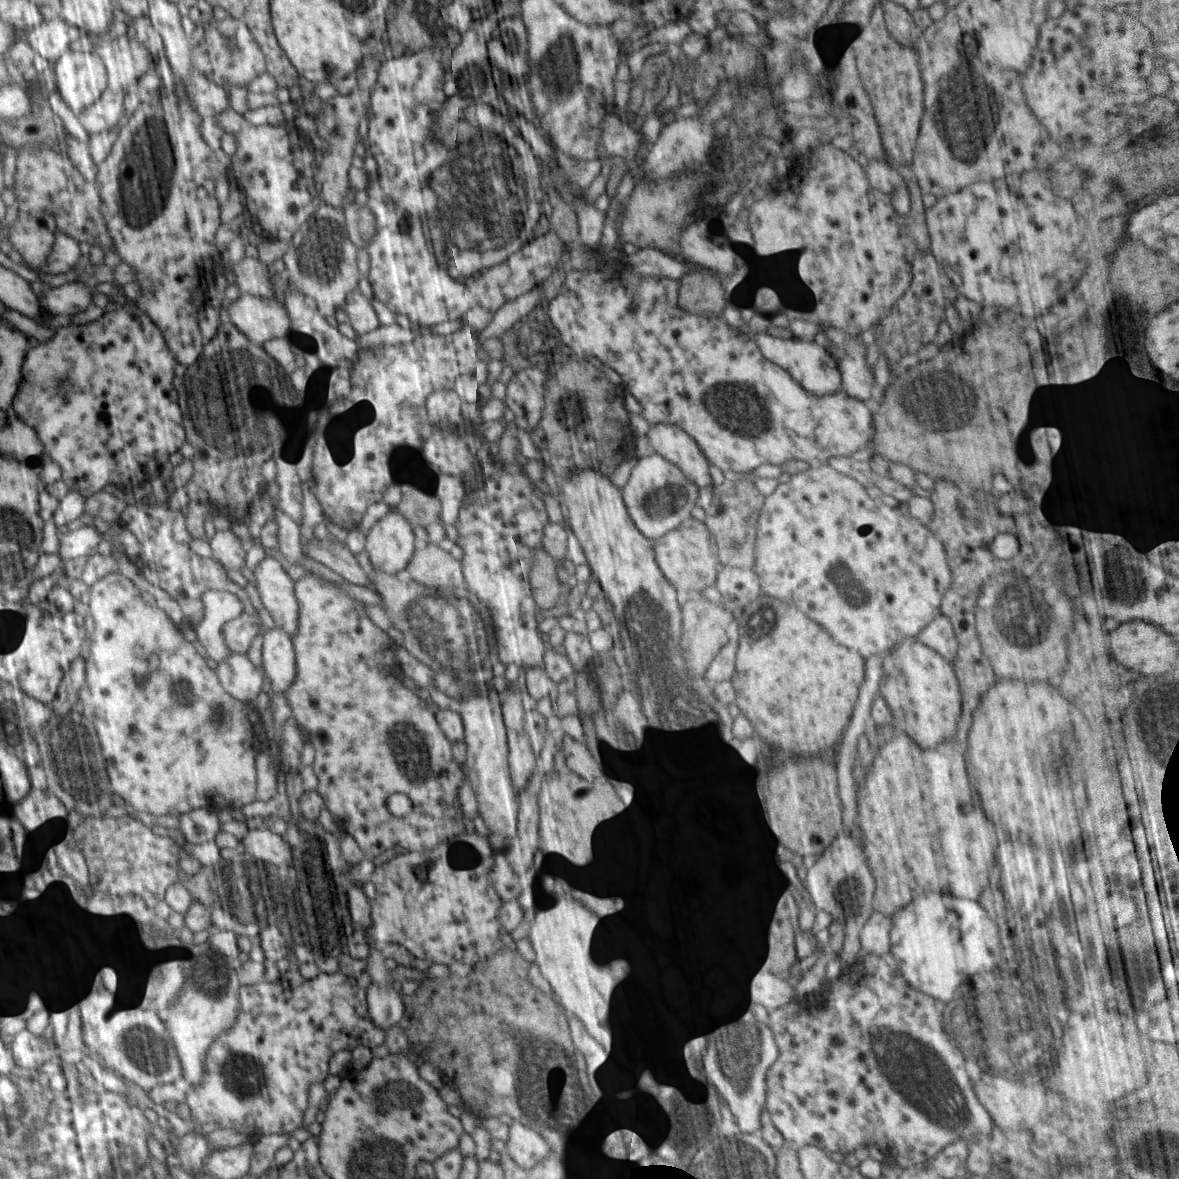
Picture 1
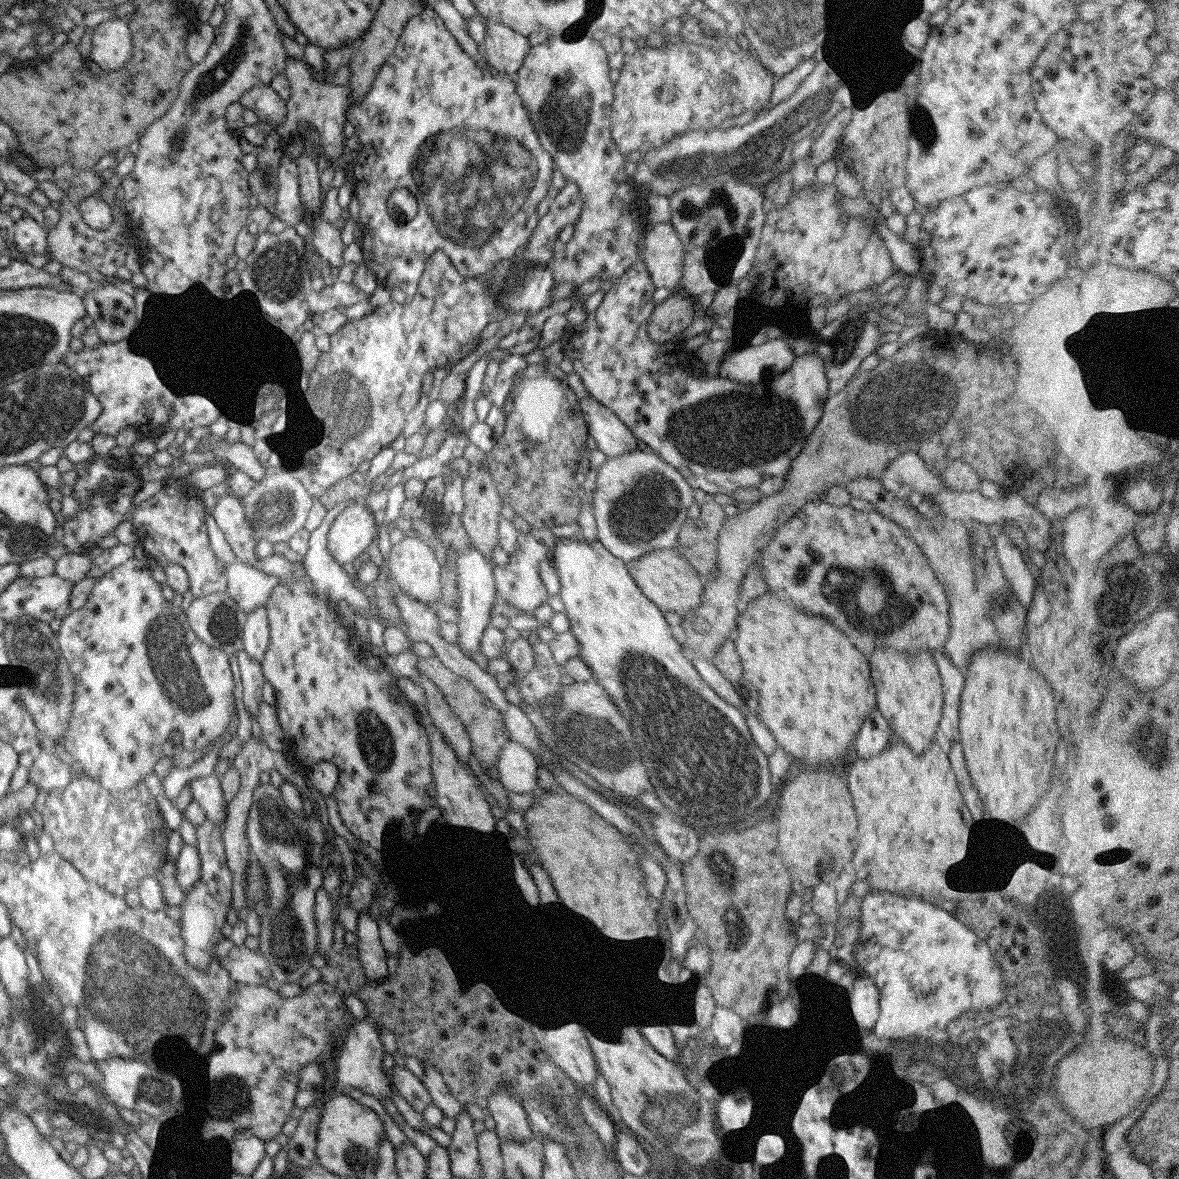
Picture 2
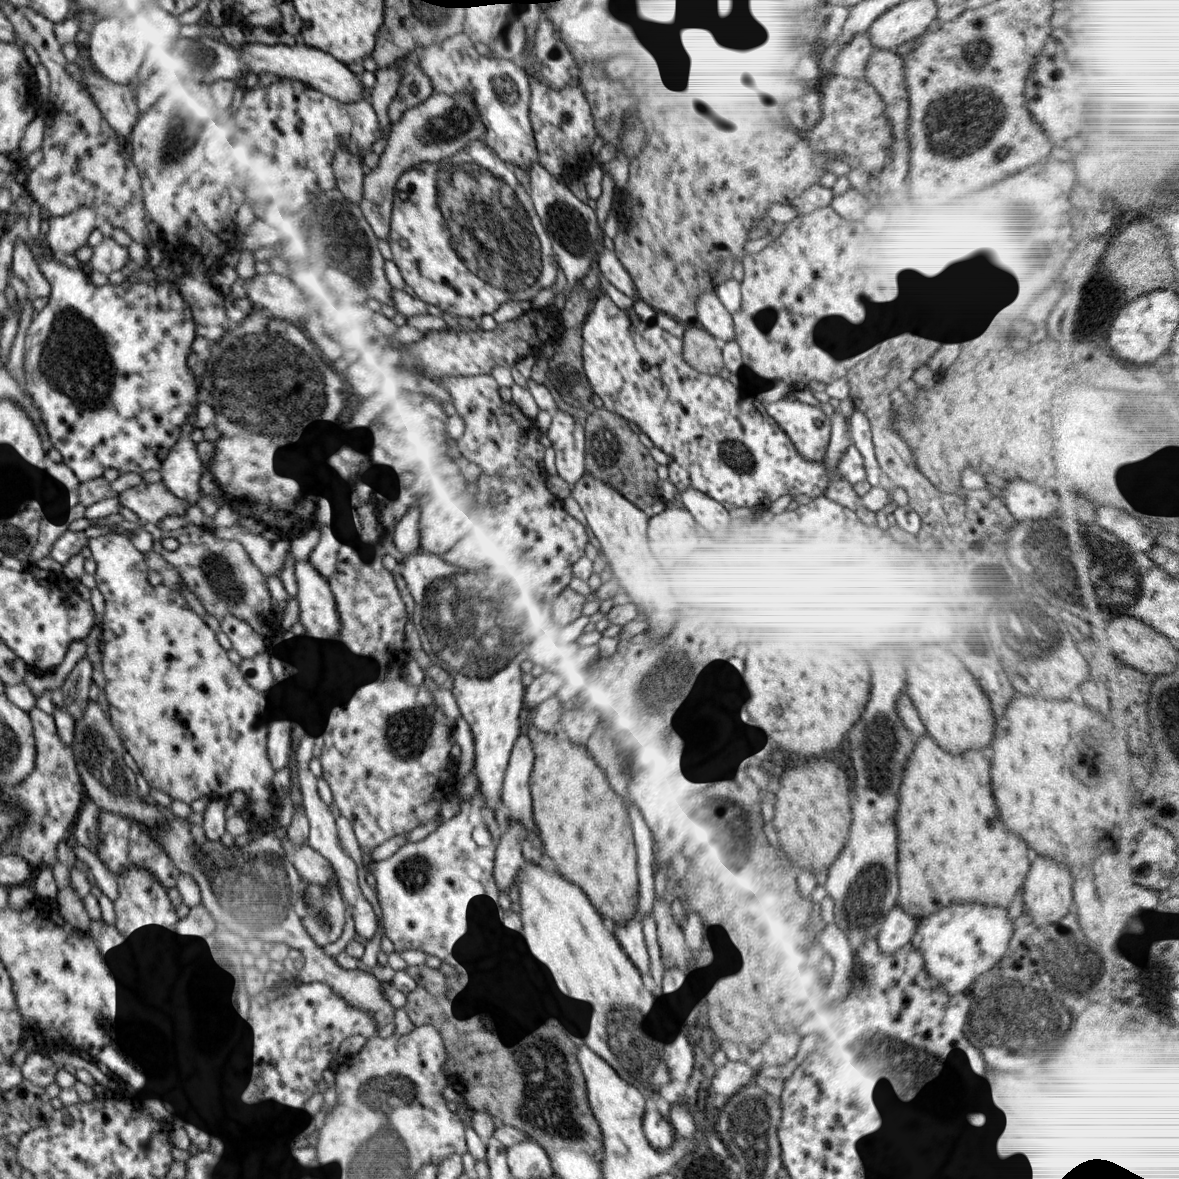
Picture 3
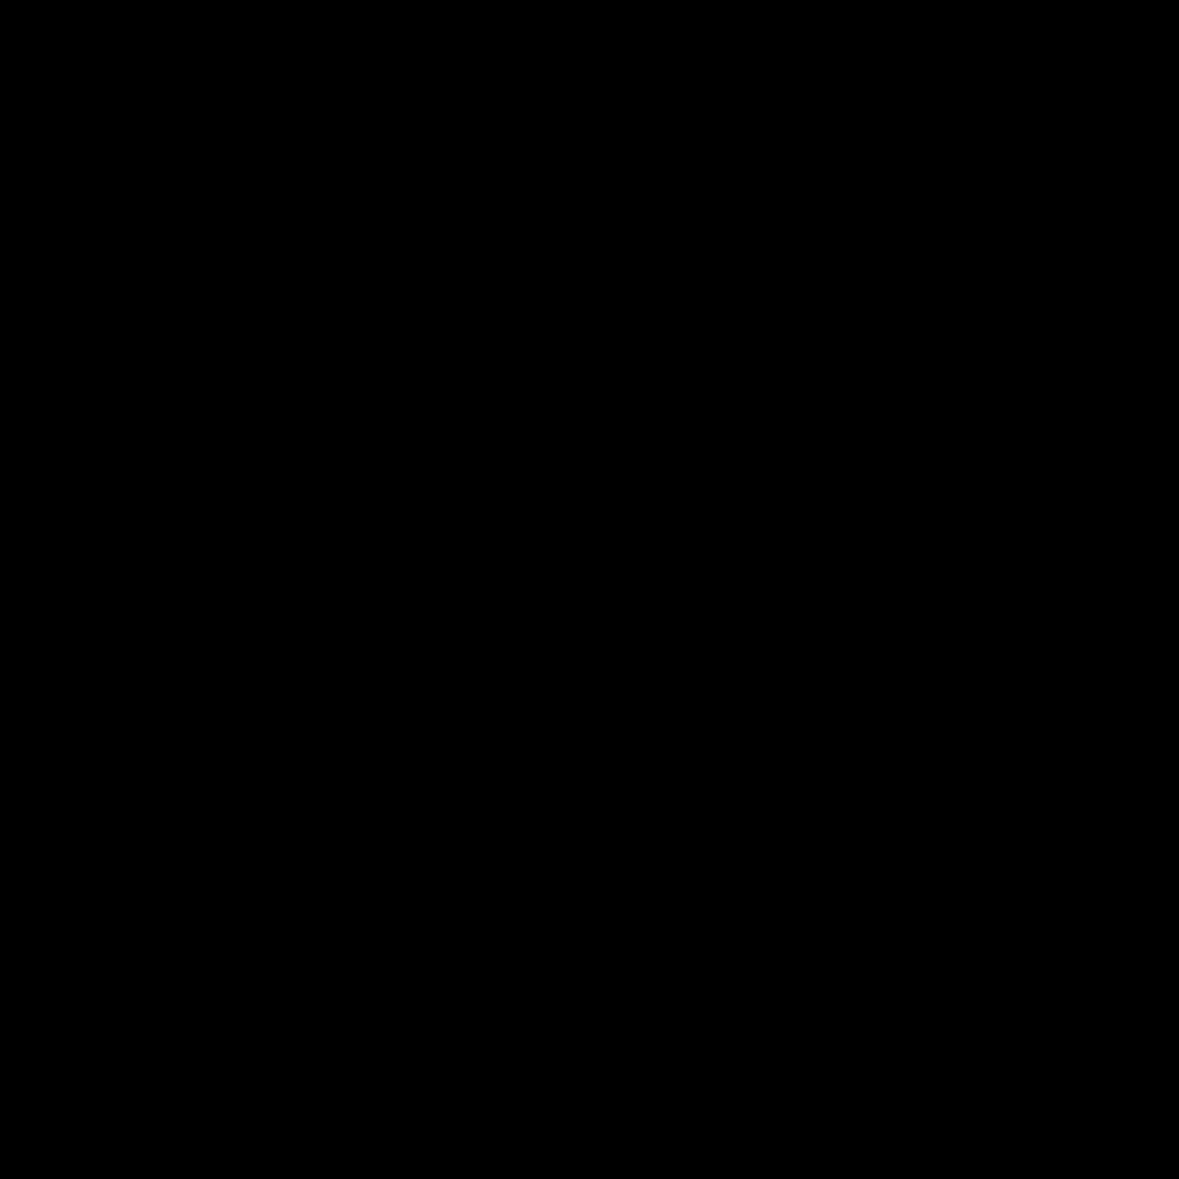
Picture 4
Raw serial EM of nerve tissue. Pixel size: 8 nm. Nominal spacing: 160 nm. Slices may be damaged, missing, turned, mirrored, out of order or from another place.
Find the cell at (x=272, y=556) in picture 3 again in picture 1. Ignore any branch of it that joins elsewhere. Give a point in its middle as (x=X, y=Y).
(x=226, y=546)

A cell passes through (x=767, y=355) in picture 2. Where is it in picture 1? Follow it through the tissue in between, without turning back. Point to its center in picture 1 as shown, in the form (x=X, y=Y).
(x=815, y=368)

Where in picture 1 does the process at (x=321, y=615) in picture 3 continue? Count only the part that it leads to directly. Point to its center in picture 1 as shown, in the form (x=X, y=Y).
(x=278, y=593)

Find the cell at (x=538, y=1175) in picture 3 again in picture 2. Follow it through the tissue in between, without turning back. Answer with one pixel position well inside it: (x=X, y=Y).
(x=509, y=1112)

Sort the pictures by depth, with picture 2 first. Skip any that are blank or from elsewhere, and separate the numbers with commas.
2, 1, 3

